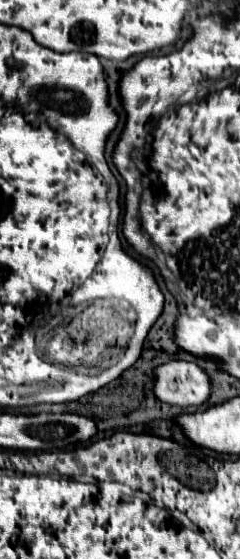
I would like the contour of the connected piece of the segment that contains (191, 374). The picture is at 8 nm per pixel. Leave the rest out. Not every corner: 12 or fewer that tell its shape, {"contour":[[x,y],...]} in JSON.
{"contour":[[188,361],[152,369],[154,395],[178,407],[210,397],[206,373]]}

